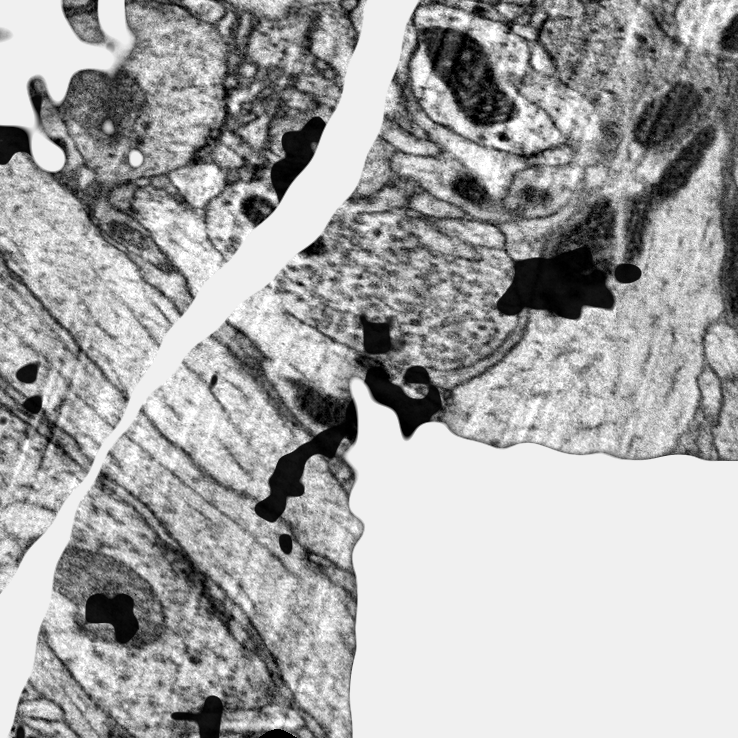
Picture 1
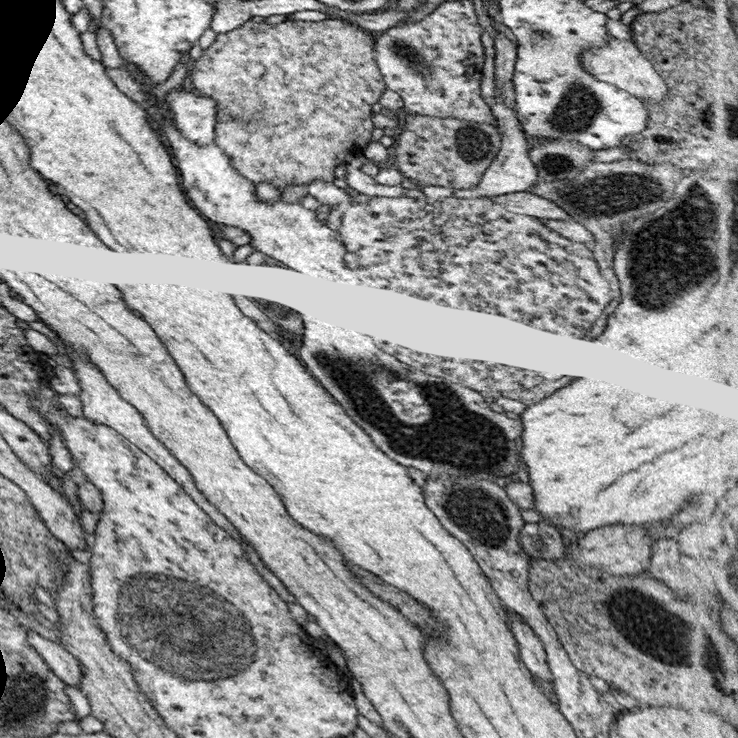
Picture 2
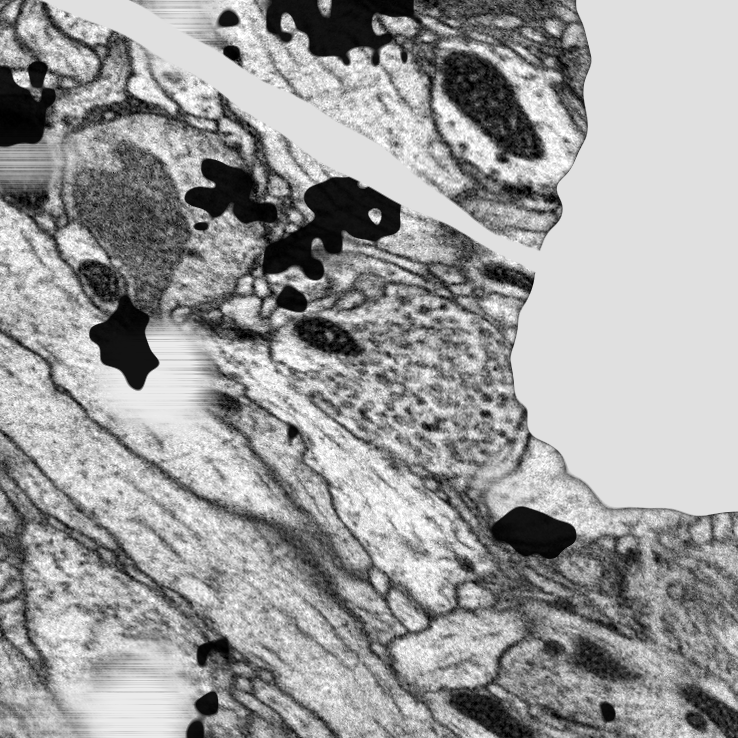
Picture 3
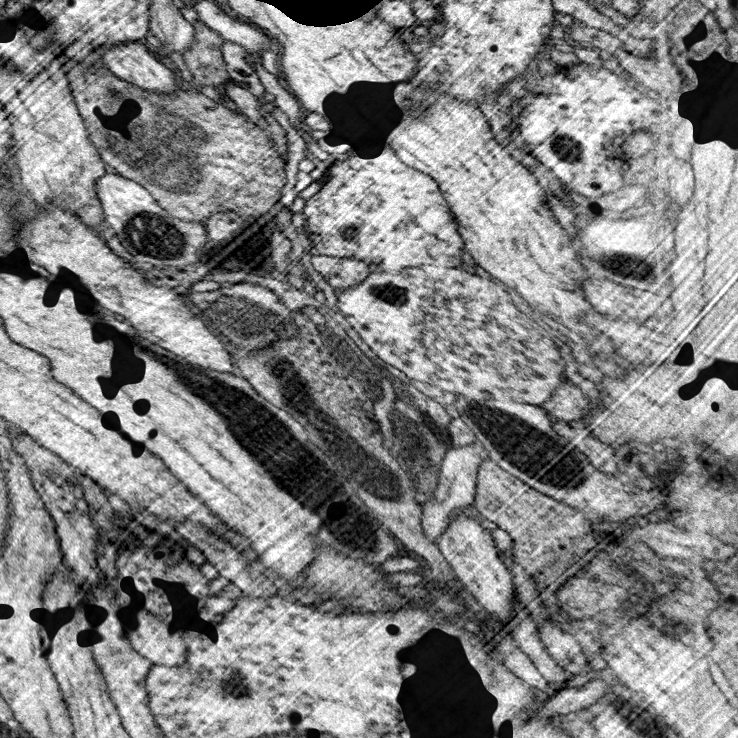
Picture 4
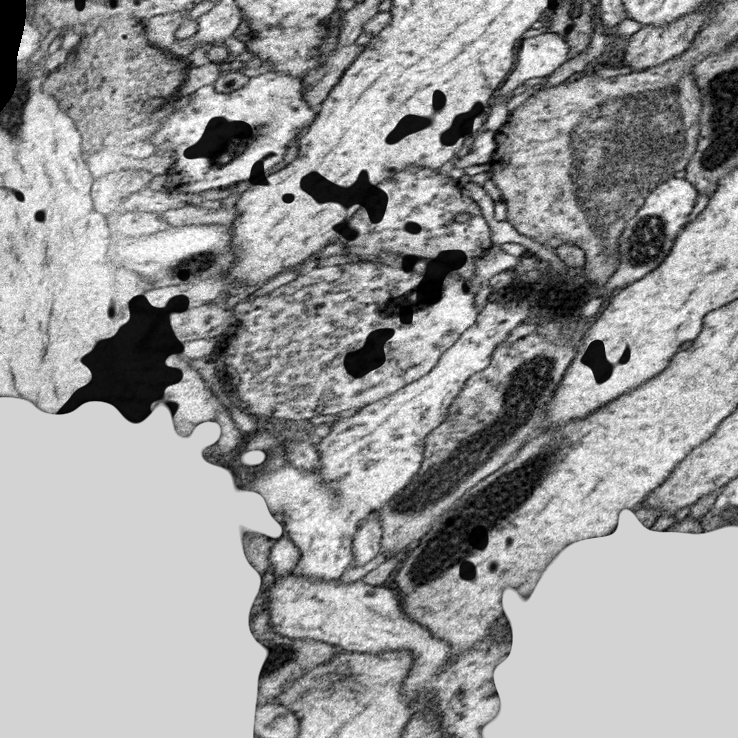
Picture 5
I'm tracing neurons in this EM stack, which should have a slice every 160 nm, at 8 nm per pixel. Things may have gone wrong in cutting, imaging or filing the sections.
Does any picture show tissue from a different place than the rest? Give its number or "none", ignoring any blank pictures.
none

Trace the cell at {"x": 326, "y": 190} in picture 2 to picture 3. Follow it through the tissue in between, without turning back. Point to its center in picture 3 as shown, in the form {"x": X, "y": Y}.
{"x": 244, "y": 310}

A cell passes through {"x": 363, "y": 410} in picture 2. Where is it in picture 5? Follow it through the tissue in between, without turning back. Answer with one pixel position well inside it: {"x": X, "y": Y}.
{"x": 368, "y": 459}

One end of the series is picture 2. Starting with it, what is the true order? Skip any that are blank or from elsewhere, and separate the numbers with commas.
2, 1, 3, 5, 4

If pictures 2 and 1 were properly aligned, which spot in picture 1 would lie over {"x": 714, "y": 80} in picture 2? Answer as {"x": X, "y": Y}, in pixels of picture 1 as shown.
{"x": 622, "y": 90}

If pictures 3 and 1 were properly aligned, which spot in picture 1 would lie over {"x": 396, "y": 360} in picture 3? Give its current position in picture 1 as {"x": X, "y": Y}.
{"x": 383, "y": 278}

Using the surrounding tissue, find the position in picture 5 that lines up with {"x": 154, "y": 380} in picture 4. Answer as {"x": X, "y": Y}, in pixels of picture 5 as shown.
{"x": 646, "y": 411}

